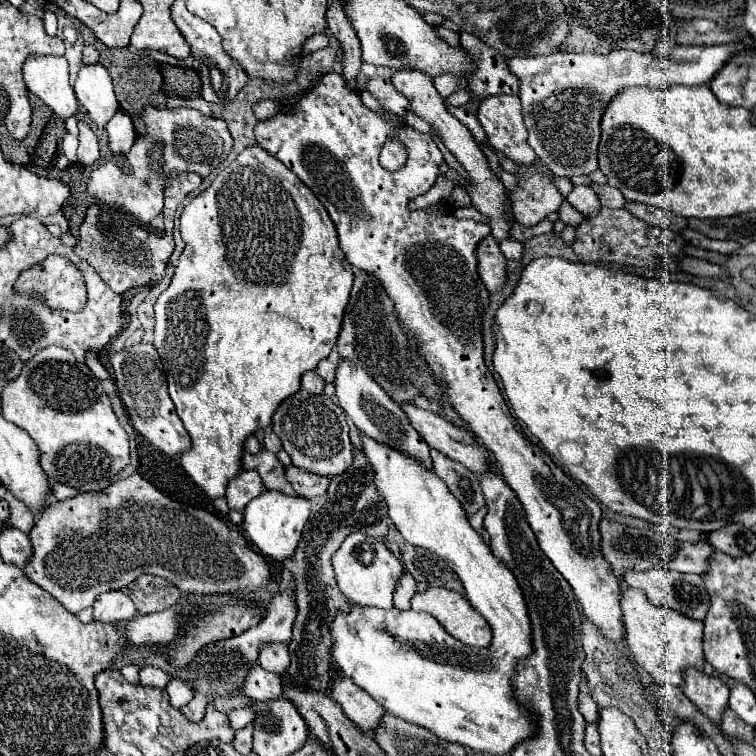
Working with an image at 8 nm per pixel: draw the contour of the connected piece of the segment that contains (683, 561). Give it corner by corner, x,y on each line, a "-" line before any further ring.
707,541
699,543
683,543
675,559
669,561
669,567
683,571
683,573
699,573
703,575
709,569
709,559
715,549

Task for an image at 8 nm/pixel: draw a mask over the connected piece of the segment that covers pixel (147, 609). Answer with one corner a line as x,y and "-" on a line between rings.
141,575
133,585
129,585
129,597
133,599
137,611
145,615
175,605
181,597
181,591
161,577

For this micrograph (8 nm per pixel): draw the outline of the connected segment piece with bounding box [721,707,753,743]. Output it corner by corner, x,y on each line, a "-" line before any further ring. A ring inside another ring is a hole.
725,707
725,711
723,711
721,729
727,737
731,735
733,739
745,739
747,743
753,741
753,727
747,725
745,721
737,719
737,715
733,715
733,711
729,711
729,707

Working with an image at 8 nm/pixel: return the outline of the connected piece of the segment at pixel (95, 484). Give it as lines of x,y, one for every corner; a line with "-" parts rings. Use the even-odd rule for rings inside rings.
51,345
39,351
31,361
27,361
21,375
9,381
1,391
3,417
31,435
41,451
41,467
45,469
45,473
53,481
71,485
79,491
105,489
129,463
129,437
117,421
109,397
105,393
97,393
91,381
95,381
95,377
91,375
89,367
85,363
79,363
73,351

